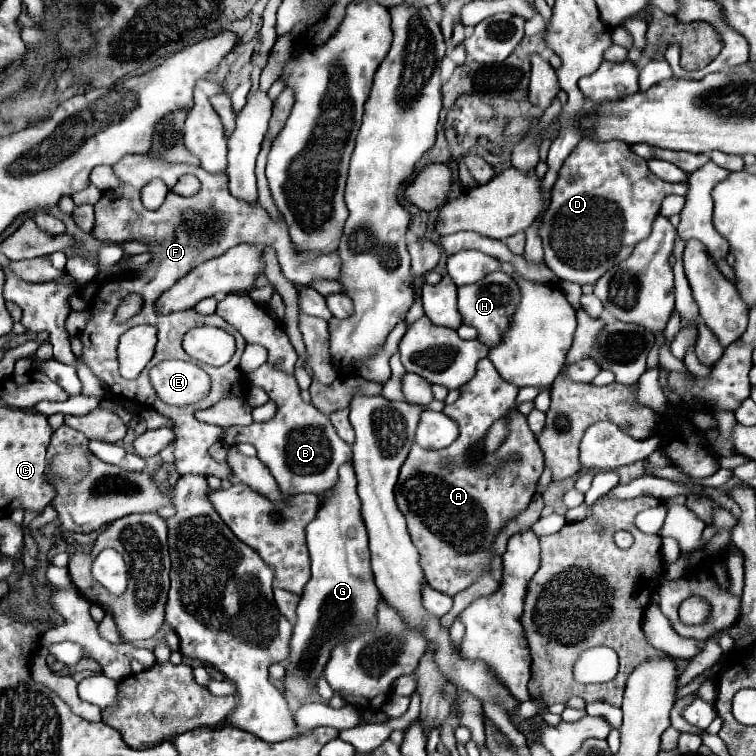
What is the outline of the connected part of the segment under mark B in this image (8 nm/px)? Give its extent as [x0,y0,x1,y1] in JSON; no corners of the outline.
[223,363,352,495]

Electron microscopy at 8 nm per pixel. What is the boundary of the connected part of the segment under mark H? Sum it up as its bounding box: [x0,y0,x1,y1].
[458,271,520,347]

